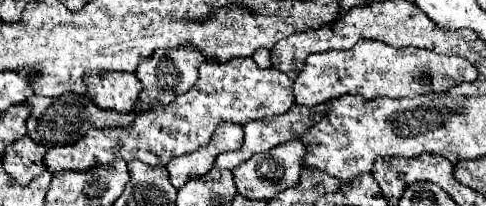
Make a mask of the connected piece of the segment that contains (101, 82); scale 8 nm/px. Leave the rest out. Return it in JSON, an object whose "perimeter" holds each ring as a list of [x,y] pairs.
{"perimeter":[[[92,73],[84,77],[84,83],[88,85],[90,97],[102,107],[102,109],[116,109],[116,111],[132,111],[136,109],[138,93],[140,93],[140,81],[134,73]]]}

